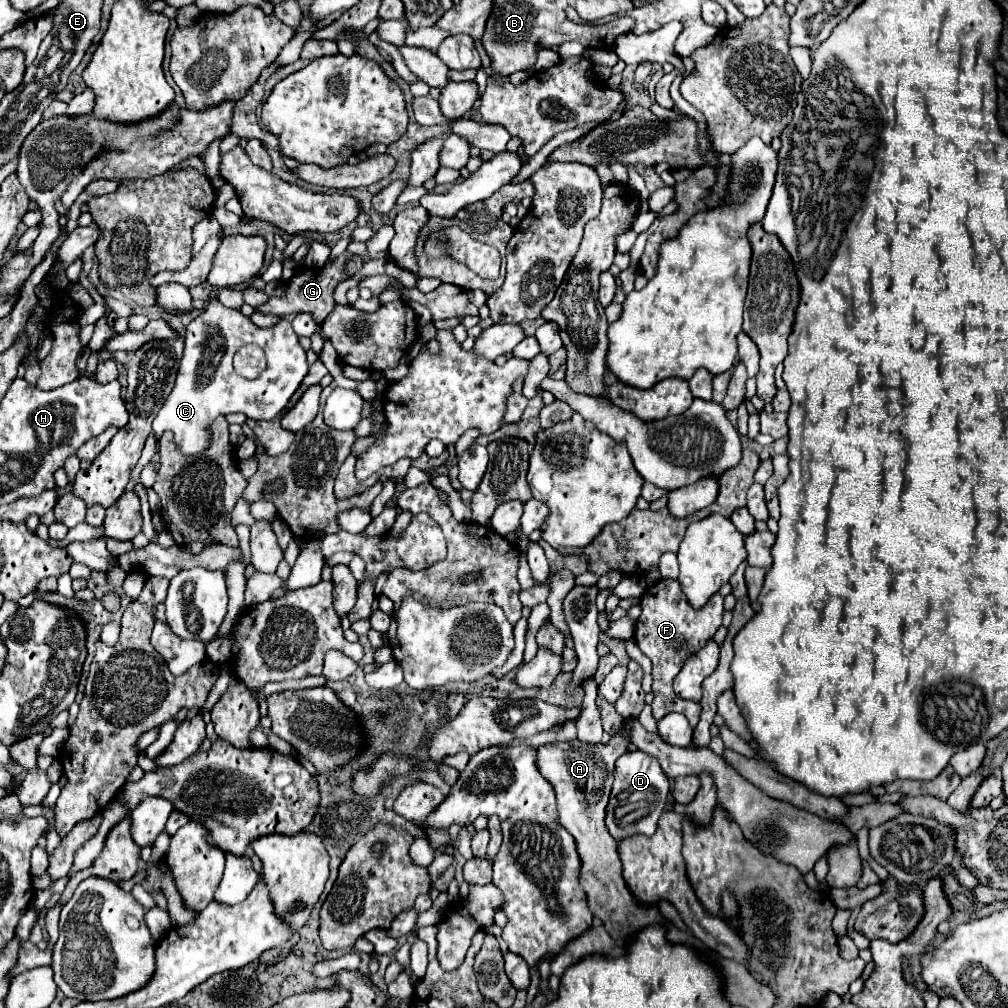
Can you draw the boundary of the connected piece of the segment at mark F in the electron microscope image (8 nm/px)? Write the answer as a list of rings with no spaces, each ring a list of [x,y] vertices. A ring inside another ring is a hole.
[[[658,580],[652,584],[642,600],[642,614],[636,622],[636,632],[634,632],[634,642],[642,650],[644,656],[652,660],[652,694],[654,702],[652,706],[652,716],[656,720],[664,718],[670,712],[682,712],[690,726],[696,728],[698,718],[700,718],[701,705],[691,700],[684,700],[677,696],[672,690],[672,682],[676,674],[682,670],[684,662],[700,652],[704,644],[716,634],[716,630],[722,626],[722,616],[724,616],[724,598],[720,594],[714,594],[712,600],[700,608],[700,612],[694,612],[694,608],[686,602],[686,598],[680,592],[678,580]]]

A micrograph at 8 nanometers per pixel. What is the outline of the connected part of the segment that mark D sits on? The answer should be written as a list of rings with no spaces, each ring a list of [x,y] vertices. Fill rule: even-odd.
[[[640,750],[628,752],[616,760],[614,768],[614,788],[610,794],[610,802],[606,808],[606,826],[616,842],[632,838],[636,834],[652,836],[656,832],[656,824],[660,814],[664,812],[666,798],[670,792],[670,782],[664,770],[660,768],[654,756],[648,756]]]

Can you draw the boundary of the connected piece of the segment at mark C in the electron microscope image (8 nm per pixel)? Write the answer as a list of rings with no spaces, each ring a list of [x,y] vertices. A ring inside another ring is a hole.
[[[212,296],[210,306],[188,324],[186,350],[178,366],[176,384],[154,418],[154,434],[160,438],[166,430],[172,430],[178,448],[186,456],[194,456],[208,448],[208,426],[216,416],[242,412],[254,420],[272,420],[288,404],[306,374],[306,352],[298,344],[298,336],[288,320],[280,320],[272,328],[258,328],[240,310],[226,308]],[[246,344],[256,344],[266,356],[266,368],[252,380],[240,376],[232,364],[236,352]],[[200,367],[206,367],[206,380],[200,380]]]

